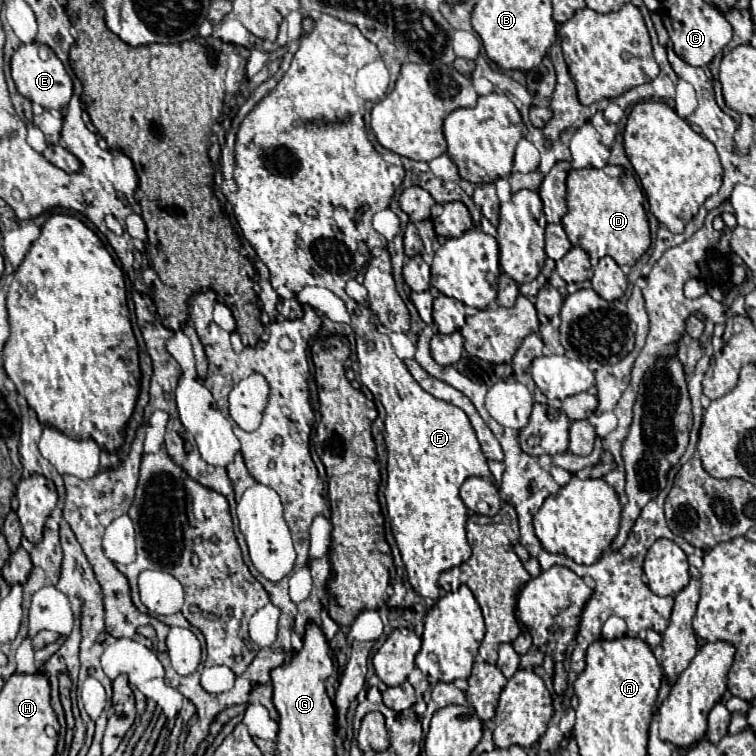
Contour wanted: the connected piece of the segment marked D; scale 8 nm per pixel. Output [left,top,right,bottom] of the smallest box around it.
[562,165,650,267]

